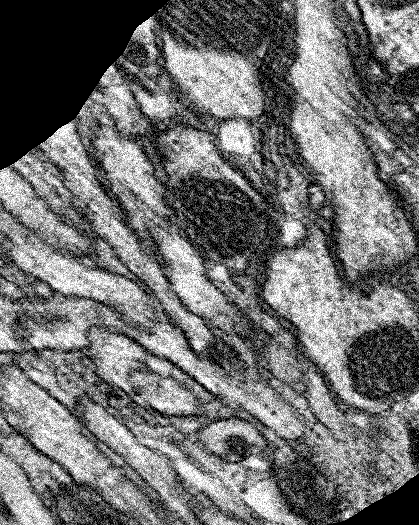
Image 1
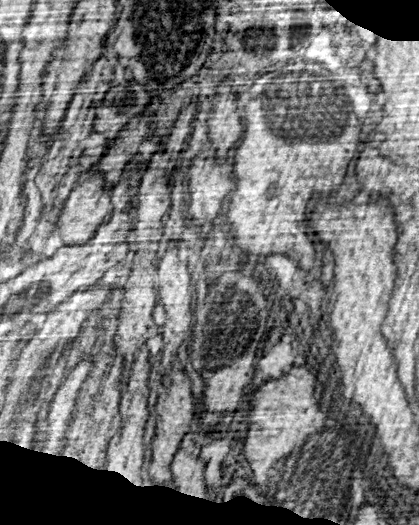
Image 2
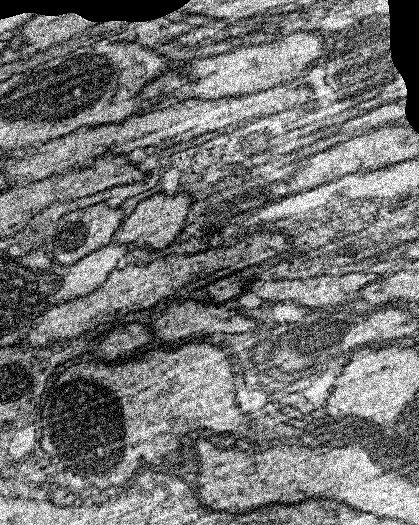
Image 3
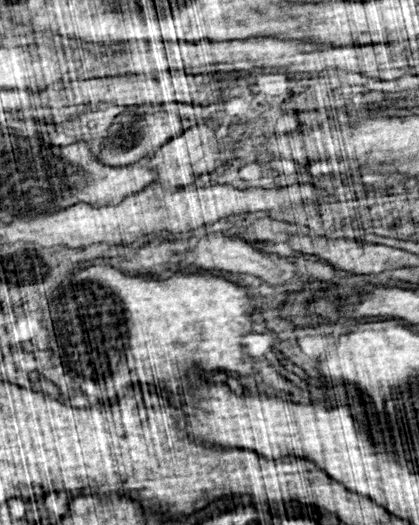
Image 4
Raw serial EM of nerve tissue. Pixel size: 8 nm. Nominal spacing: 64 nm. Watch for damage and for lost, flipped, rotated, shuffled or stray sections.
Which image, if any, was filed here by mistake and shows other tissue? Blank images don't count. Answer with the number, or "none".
none

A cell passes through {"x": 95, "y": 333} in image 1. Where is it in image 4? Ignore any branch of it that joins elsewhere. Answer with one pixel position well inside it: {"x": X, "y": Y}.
{"x": 179, "y": 162}

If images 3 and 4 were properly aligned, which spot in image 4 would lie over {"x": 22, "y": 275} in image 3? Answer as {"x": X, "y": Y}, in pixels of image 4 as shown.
{"x": 61, "y": 166}

